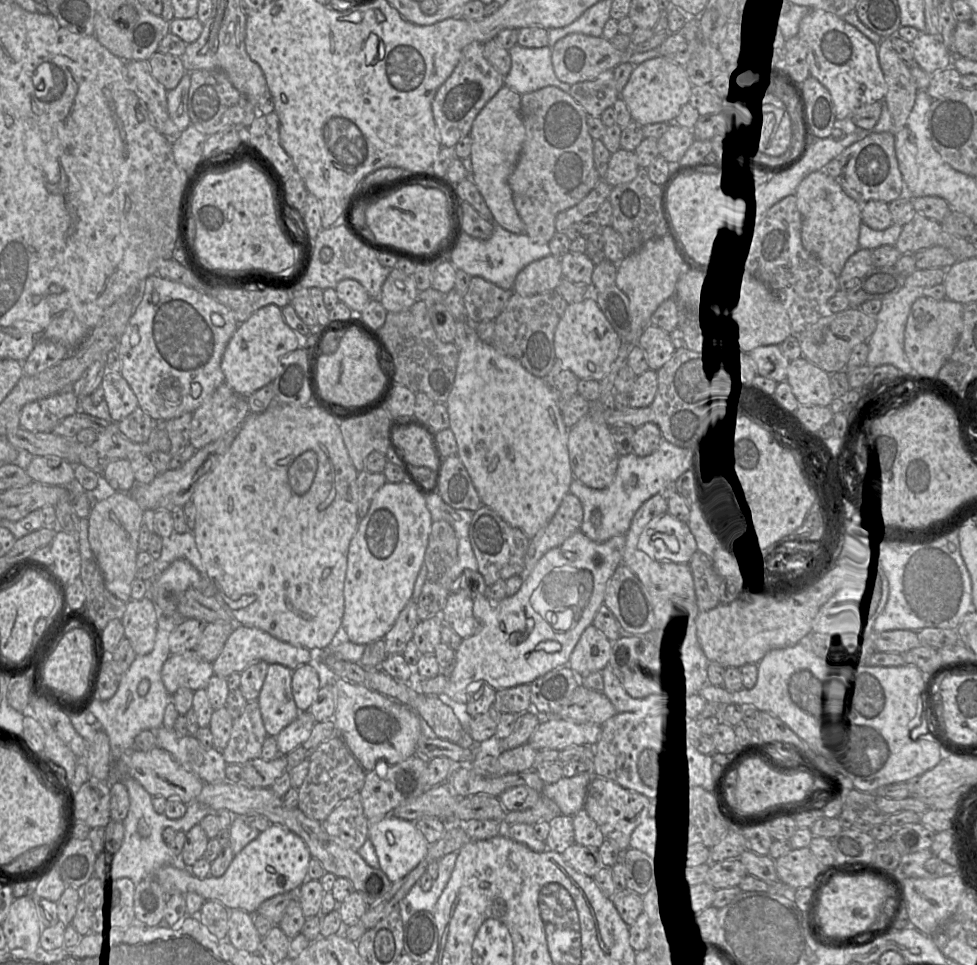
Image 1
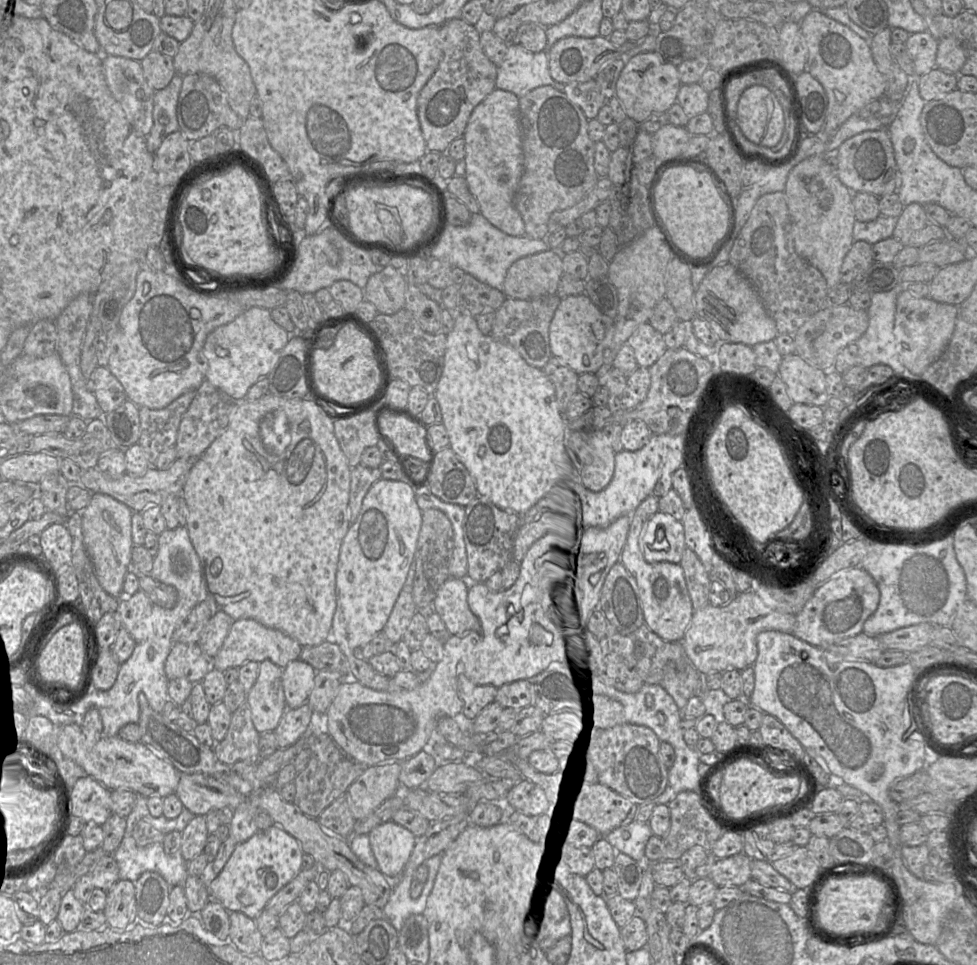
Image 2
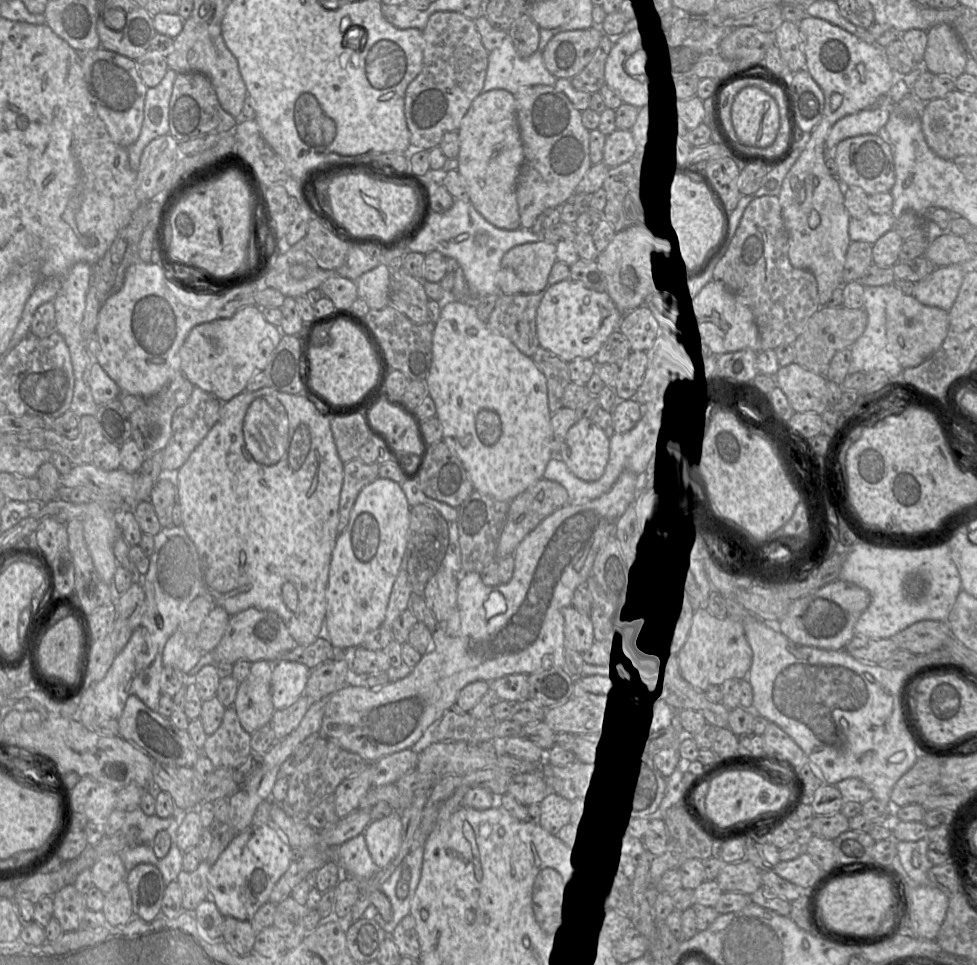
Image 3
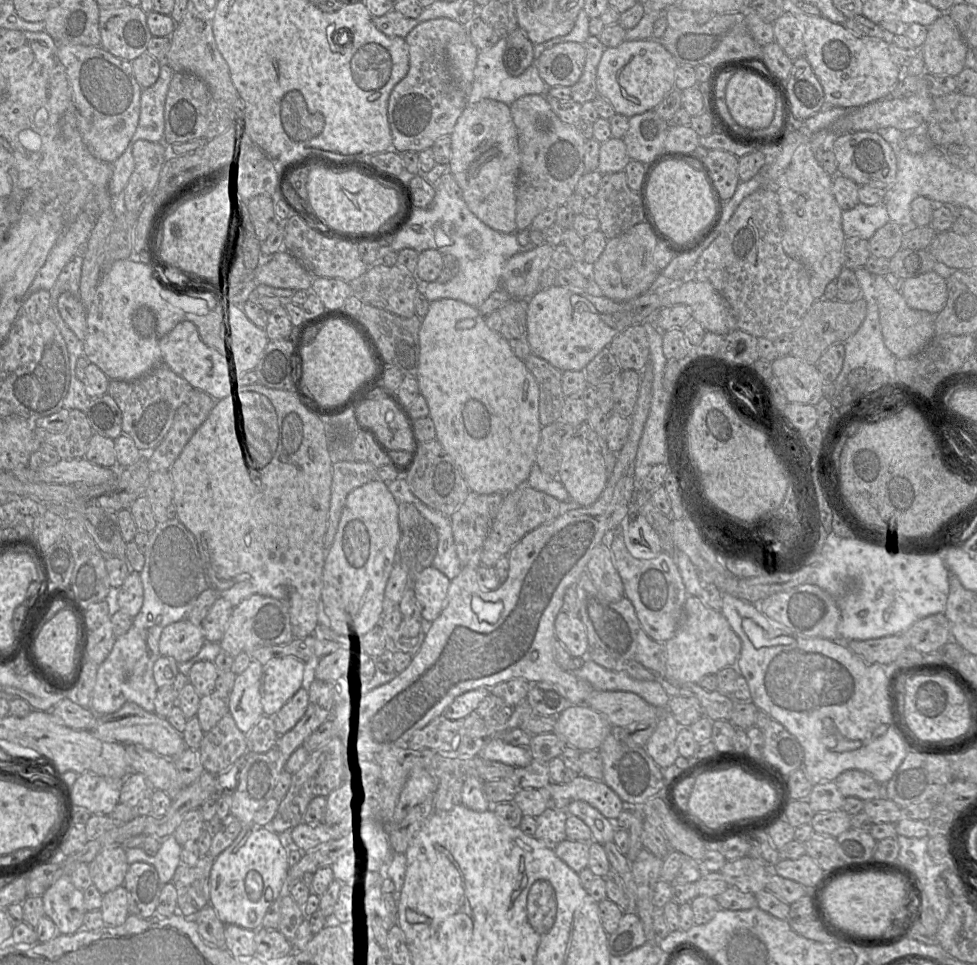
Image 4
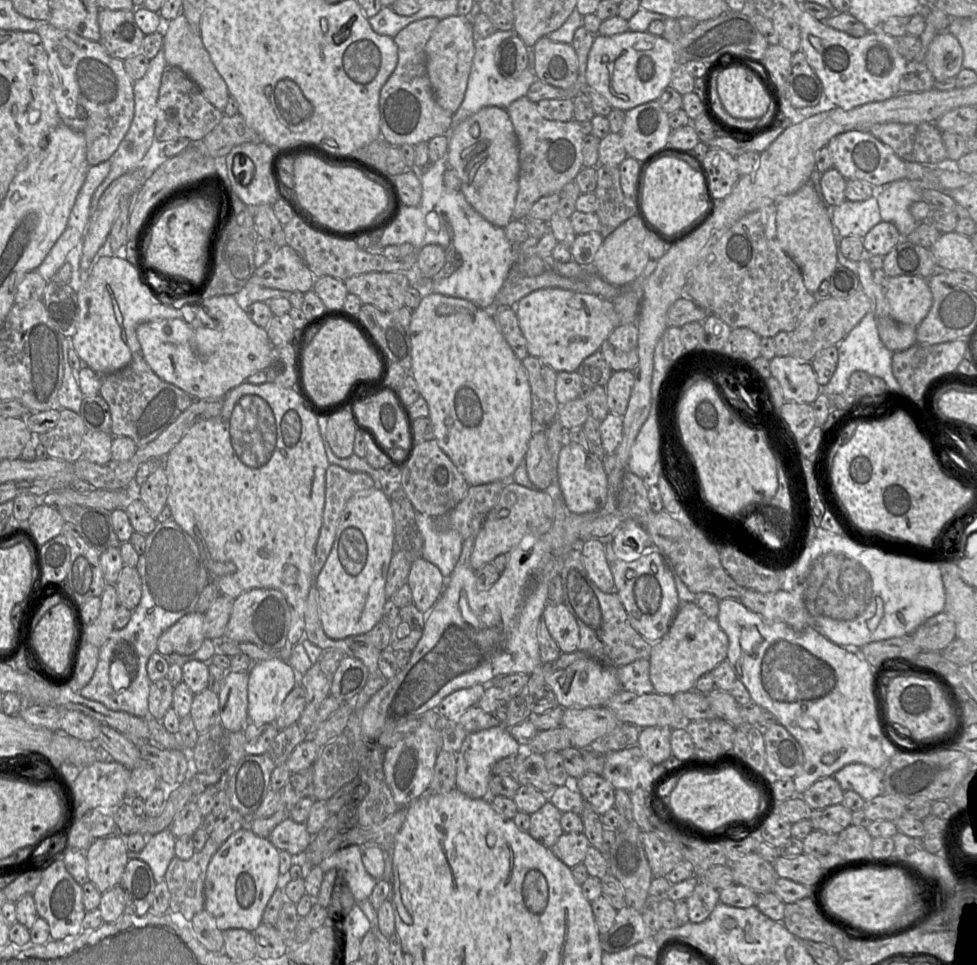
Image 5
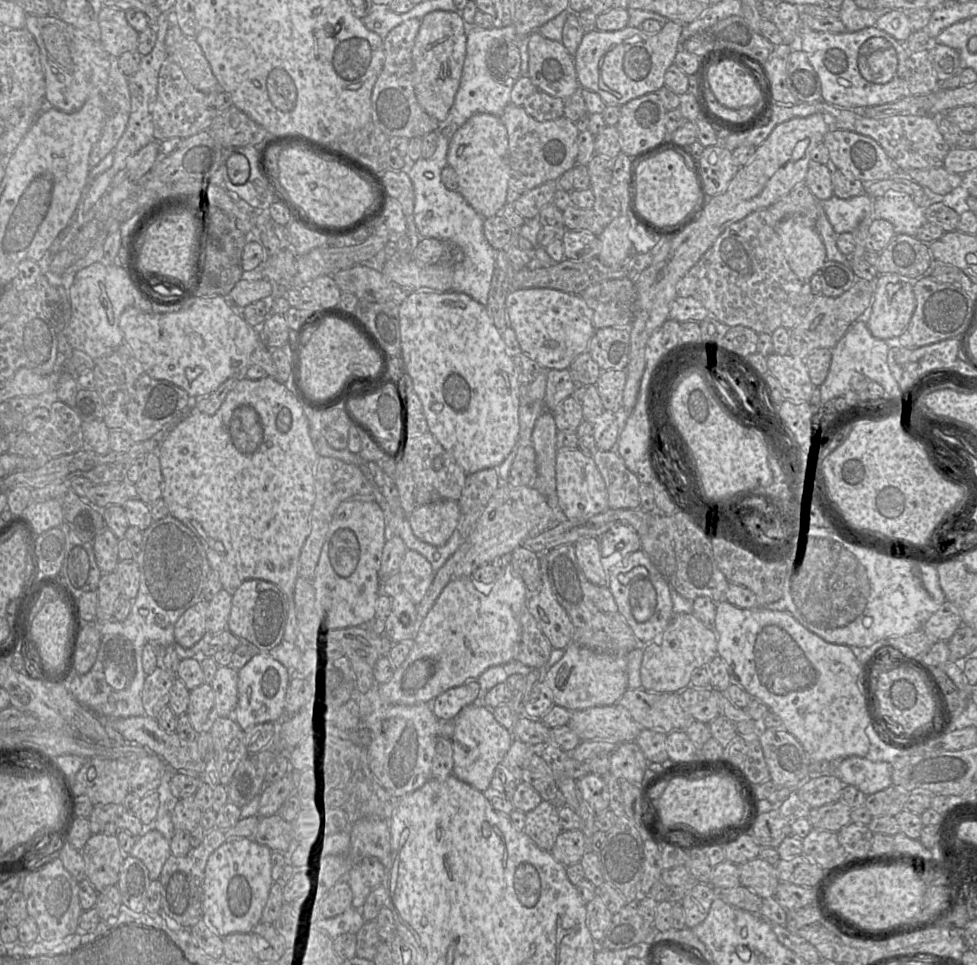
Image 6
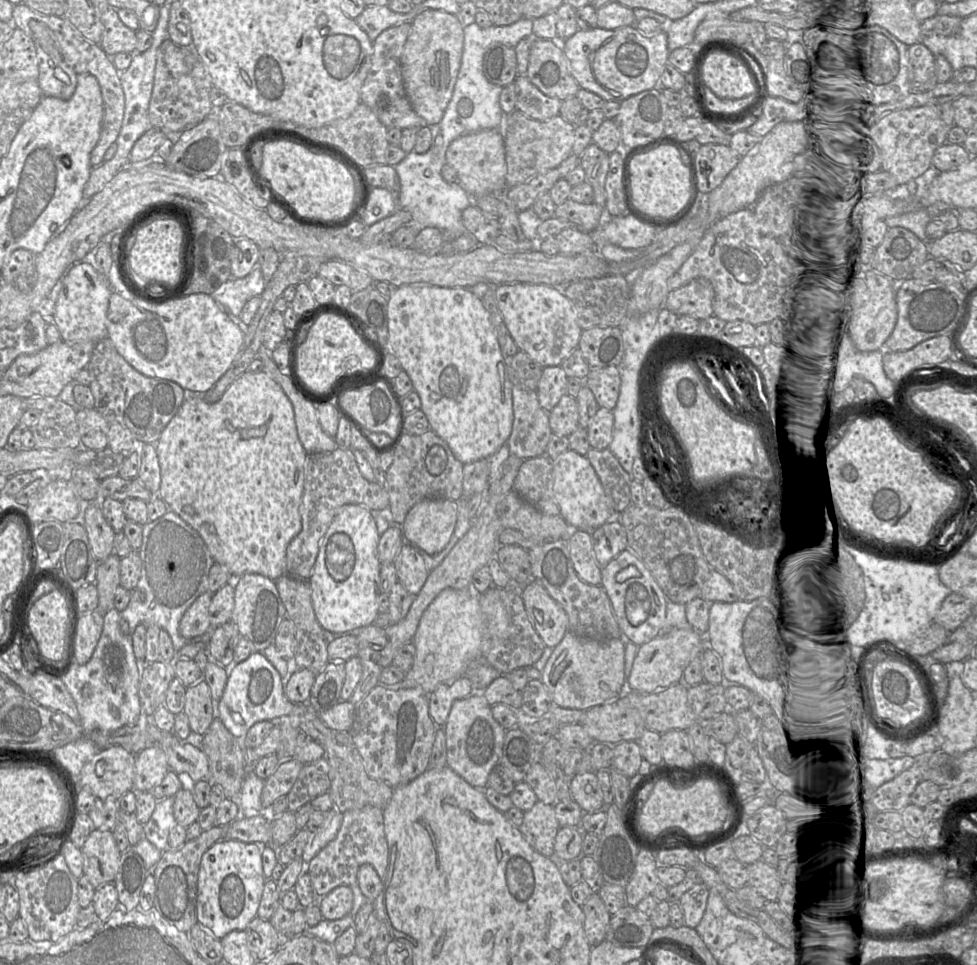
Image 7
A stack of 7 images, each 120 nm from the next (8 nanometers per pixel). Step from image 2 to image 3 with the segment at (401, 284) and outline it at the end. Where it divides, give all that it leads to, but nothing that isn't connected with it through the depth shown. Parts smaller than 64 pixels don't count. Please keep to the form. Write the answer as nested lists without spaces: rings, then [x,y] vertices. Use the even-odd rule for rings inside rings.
[[[384,263],[361,275],[355,280],[358,298],[364,300],[372,310],[388,306],[390,276],[391,270]]]

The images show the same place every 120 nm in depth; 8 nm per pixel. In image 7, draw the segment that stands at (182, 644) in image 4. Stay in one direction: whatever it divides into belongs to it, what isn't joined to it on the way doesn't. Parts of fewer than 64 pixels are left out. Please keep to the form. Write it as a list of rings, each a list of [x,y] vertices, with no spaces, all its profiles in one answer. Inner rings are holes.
[[[203,593],[184,612],[179,623],[179,633],[183,638],[188,640],[211,631],[208,608],[213,594]]]

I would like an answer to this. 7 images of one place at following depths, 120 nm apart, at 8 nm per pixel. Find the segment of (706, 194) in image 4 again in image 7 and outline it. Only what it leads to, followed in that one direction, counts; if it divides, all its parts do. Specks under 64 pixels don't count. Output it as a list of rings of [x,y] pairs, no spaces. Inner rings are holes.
[[[670,145],[635,156],[630,163],[630,185],[633,204],[654,217],[678,217],[686,212],[694,201],[692,171],[684,164],[681,153]]]

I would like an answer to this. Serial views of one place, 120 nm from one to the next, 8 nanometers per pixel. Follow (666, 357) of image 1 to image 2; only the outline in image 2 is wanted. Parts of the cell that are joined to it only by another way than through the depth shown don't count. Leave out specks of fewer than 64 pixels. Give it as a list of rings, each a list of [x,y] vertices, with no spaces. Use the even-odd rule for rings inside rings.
[[[648,322],[639,325],[626,344],[632,347],[639,367],[645,368],[652,366],[667,350],[663,334]]]

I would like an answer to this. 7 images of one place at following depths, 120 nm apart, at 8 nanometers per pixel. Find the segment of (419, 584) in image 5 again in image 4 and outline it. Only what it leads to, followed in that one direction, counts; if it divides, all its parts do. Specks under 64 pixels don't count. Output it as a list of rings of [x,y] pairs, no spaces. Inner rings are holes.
[[[433,566],[423,569],[411,582],[422,620],[429,624],[441,613],[450,585],[449,578]]]

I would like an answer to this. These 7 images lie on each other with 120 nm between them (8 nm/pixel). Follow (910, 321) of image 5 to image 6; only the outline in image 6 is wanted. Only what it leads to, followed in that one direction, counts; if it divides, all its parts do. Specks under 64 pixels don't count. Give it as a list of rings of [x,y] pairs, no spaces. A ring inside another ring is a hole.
[[[880,274],[867,312],[867,327],[877,339],[895,342],[907,329],[916,309],[913,281],[897,274]]]

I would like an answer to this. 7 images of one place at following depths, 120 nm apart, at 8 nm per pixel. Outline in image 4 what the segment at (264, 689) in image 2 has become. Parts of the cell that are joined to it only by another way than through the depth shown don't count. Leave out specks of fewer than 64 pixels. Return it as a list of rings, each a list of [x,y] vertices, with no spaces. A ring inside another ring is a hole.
[[[256,661],[236,676],[233,689],[226,700],[228,712],[238,728],[247,734],[264,715],[261,703],[264,666]]]

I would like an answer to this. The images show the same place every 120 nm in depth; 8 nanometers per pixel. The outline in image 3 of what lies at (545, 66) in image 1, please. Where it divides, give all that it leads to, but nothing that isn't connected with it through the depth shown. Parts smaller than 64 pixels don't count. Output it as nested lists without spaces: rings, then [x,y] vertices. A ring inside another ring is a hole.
[[[505,39],[498,49],[489,54],[483,92],[504,89],[515,95],[526,87],[554,88],[556,81],[557,79],[546,70],[541,52],[522,58],[513,43]]]

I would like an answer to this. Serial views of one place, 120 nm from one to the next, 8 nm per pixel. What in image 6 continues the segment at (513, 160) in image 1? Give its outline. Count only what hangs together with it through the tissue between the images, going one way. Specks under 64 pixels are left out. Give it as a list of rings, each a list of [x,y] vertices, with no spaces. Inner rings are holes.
[[[489,113],[470,117],[450,140],[448,165],[456,172],[457,191],[480,215],[484,218],[501,215],[507,203],[510,177],[508,134],[501,117]]]

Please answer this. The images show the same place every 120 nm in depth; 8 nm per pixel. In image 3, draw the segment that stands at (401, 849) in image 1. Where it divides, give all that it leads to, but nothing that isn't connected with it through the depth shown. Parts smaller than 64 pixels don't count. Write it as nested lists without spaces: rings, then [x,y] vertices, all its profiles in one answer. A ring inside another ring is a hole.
[[[400,812],[371,822],[364,832],[367,849],[373,862],[383,869],[398,855],[403,840]]]

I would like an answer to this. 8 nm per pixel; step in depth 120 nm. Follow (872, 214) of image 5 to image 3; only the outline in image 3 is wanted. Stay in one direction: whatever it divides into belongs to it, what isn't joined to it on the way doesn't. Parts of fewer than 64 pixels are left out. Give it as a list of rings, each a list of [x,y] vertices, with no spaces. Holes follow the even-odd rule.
[[[891,212],[885,214],[870,213],[862,219],[851,218],[849,237],[851,241],[864,241],[874,244],[885,233],[892,230],[896,218]]]

